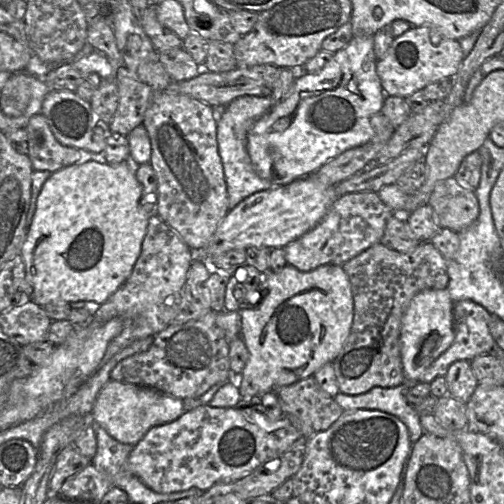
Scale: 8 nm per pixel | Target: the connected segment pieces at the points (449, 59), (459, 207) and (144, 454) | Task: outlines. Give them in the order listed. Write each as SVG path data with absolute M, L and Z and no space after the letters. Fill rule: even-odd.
M413 26L394 39L386 55L377 61L376 70L388 95L407 98L431 83L455 76L464 59L458 40L443 39L438 45L433 45L427 27Z
M454 176L436 184L428 204L437 214L441 226L457 233L472 225L480 213L474 191L460 186Z
M202 404L185 411L178 419L150 428L133 447L127 460L128 470L157 493L172 493L198 488L204 492L216 483L232 482L250 474L269 460L279 459L296 441L305 437L288 417L270 420L258 412L241 412L235 407Z

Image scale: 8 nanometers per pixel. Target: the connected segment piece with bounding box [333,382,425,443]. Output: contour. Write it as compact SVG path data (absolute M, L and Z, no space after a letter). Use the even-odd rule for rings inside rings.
M404 382L396 387L373 387L369 391L357 395L338 392L333 398L344 411L380 410L397 416L407 426L413 443L425 431L420 423L419 413L406 399L406 391Z

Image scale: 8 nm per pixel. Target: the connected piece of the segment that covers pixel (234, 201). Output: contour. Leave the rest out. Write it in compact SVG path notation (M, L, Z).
M272 93L261 97L240 96L231 101L222 110L217 126L217 141L228 192L228 206L232 210L250 195L272 188L272 183L260 177L254 170L247 151L248 133L254 123L272 109Z

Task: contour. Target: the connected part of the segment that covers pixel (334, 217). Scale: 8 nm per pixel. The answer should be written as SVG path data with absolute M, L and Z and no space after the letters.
M374 191L353 192L337 197L323 219L285 249L289 265L311 271L326 264L343 265L364 250L380 243L391 215L396 214Z

